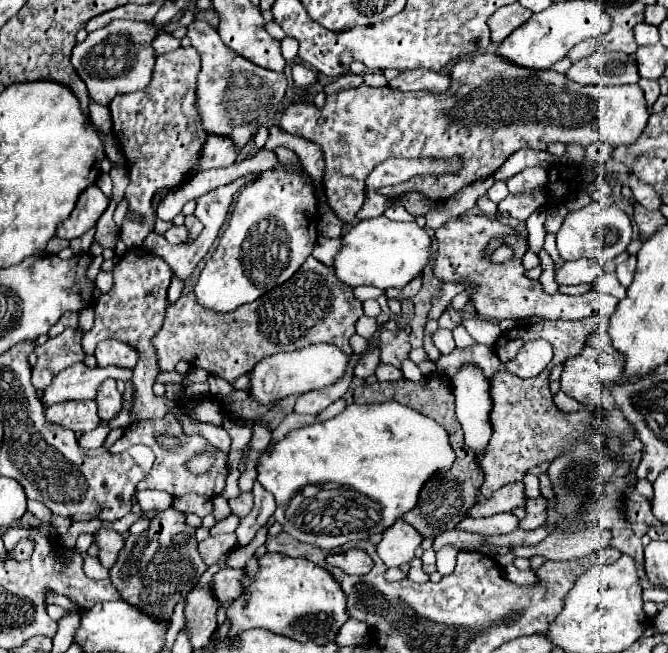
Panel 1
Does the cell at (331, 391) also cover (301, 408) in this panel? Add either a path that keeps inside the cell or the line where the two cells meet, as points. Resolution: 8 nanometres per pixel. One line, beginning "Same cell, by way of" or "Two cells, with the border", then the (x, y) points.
Same cell, by way of (317, 404)

